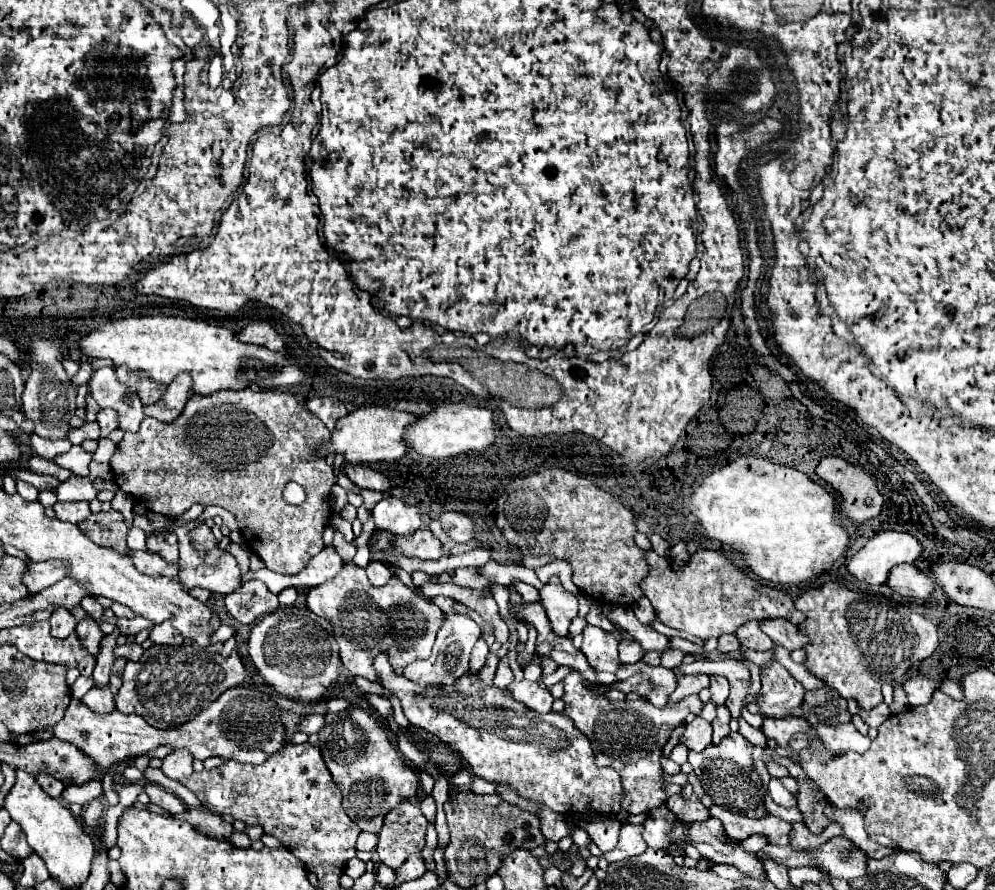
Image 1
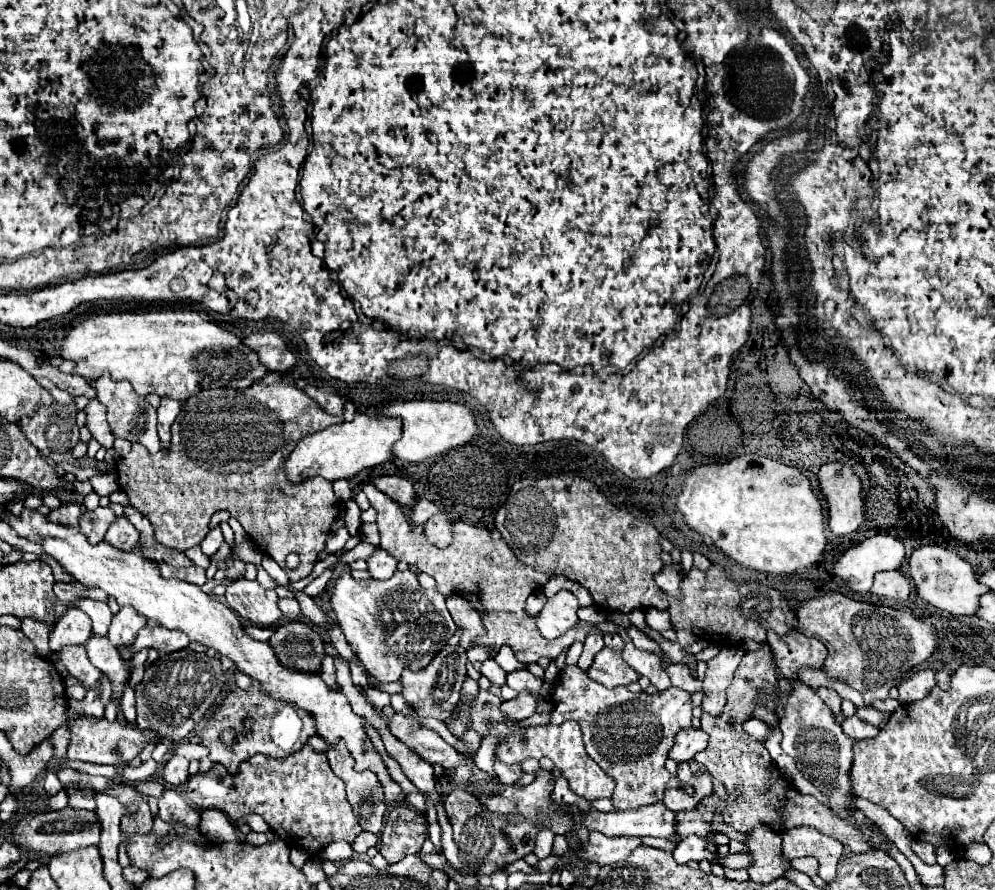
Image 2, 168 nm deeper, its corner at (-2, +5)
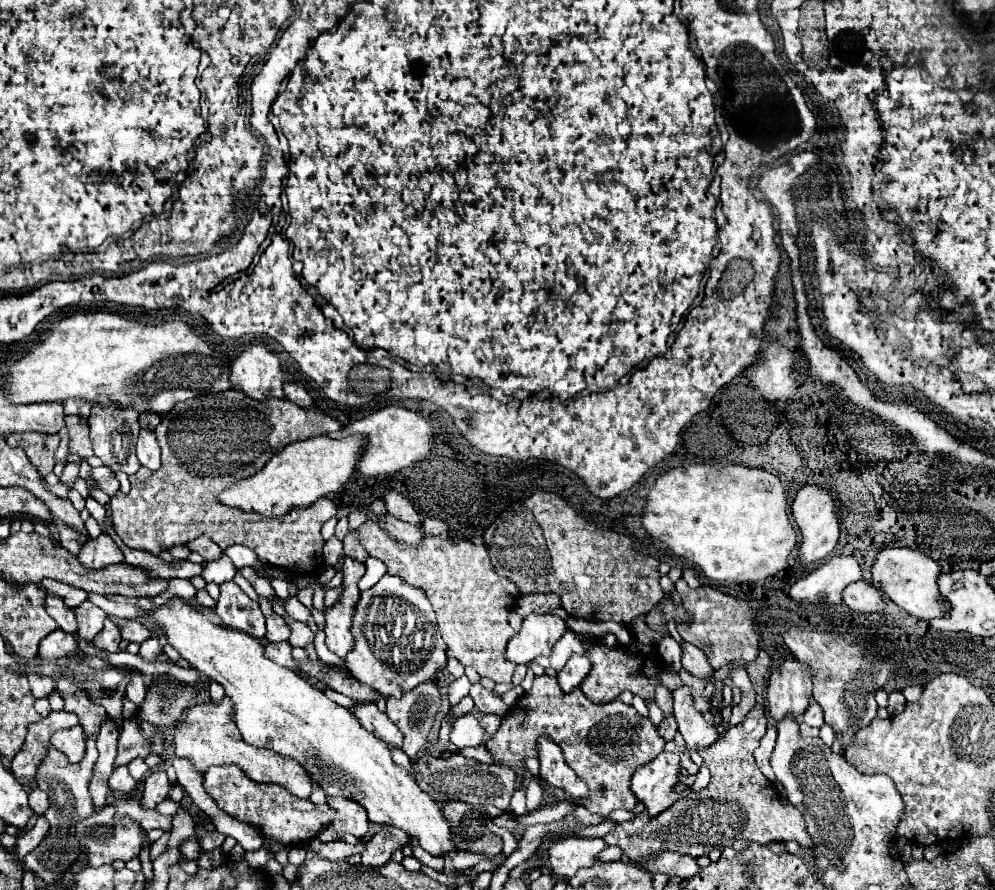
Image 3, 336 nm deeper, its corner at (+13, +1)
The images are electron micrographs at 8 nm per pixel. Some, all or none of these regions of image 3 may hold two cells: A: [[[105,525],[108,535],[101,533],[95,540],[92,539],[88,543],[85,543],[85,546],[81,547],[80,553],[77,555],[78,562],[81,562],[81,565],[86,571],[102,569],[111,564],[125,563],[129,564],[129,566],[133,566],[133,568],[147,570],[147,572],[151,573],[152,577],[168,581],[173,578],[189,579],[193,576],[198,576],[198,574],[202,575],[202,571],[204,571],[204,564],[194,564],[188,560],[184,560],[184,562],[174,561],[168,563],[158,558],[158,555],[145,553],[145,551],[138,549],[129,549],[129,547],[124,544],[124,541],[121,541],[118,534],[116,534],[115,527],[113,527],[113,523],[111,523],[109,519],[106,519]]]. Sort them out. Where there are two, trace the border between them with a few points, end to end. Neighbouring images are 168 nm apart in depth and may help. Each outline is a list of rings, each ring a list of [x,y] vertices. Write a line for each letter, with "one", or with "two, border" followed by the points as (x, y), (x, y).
A: two, border (109, 534), (122, 552), (124, 562)

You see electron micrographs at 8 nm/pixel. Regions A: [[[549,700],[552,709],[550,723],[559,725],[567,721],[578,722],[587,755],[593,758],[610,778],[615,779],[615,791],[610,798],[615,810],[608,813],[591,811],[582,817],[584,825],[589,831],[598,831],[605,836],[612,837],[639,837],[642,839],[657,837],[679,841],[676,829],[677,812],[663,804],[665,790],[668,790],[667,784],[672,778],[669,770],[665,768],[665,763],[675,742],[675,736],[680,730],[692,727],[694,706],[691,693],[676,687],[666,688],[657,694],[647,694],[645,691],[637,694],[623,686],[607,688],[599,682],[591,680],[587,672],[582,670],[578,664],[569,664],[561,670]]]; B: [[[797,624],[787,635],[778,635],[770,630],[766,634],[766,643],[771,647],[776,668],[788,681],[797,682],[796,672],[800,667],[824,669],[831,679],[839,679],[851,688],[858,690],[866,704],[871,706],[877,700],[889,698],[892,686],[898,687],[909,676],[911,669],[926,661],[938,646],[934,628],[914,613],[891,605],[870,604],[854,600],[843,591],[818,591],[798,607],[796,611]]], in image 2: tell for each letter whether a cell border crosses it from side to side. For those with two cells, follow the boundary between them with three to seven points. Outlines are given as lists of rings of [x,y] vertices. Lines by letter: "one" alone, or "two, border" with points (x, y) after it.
A: two, border (662, 801), (659, 800), (654, 803), (641, 805), (634, 809), (621, 810), (615, 808)
B: two, border (795, 627), (806, 635), (816, 637), (826, 648), (826, 655), (823, 661), (824, 668)

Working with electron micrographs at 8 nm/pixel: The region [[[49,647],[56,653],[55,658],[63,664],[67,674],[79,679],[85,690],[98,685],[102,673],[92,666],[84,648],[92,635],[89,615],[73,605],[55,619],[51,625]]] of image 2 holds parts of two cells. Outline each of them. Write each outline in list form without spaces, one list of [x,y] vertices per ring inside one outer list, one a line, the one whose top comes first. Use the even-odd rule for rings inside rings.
[[[73,605],[51,625],[49,647],[56,653],[65,645],[85,645],[92,635],[89,615]]]
[[[65,645],[56,652],[55,658],[63,664],[67,674],[80,680],[85,690],[94,689],[102,678],[102,673],[89,661],[84,645]]]

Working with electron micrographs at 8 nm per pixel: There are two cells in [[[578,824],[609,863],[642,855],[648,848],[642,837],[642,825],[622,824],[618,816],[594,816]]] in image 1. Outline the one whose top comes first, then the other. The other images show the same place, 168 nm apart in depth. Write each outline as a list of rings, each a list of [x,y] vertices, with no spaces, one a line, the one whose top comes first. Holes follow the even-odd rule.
[[[594,816],[594,818],[579,821],[578,824],[587,831],[590,841],[593,841],[602,853],[608,853],[617,847],[622,827],[622,821],[618,816]]]
[[[622,824],[620,829],[617,847],[604,853],[603,857],[609,863],[623,861],[633,858],[636,855],[642,855],[648,848],[647,842],[642,837],[642,825]]]

